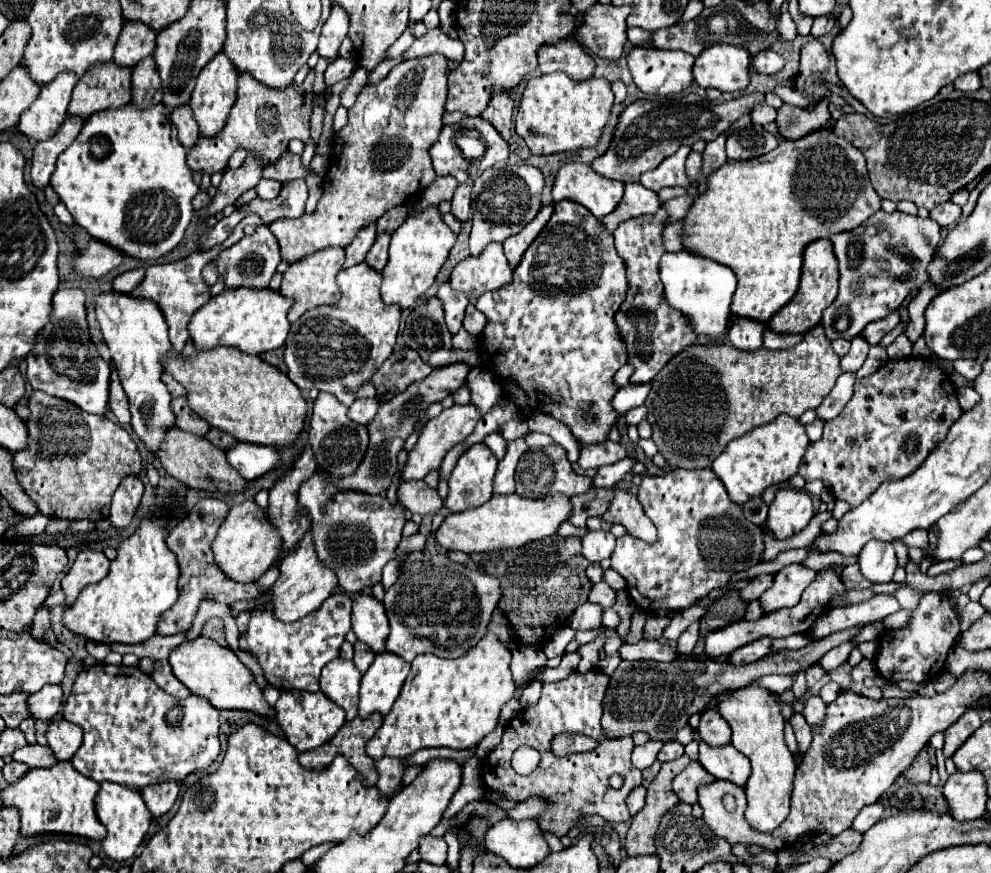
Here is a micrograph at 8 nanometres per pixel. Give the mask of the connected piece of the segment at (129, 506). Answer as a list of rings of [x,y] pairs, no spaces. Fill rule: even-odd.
[[[127,477],[125,481],[121,481],[121,485],[117,487],[117,491],[113,495],[109,521],[115,527],[125,529],[131,523],[141,497],[143,497],[143,483],[141,481],[137,481],[135,477]]]

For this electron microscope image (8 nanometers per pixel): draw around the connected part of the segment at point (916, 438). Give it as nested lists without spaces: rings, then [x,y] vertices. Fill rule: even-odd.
[[[917,357],[887,361],[873,375],[855,383],[853,397],[849,399],[841,415],[827,421],[823,437],[811,443],[805,451],[799,475],[803,475],[805,481],[821,479],[827,487],[833,489],[837,499],[843,499],[851,507],[855,507],[865,501],[883,481],[903,479],[911,475],[937,447],[937,443],[945,439],[949,425],[953,425],[953,421],[961,417],[961,413],[963,411],[957,401],[955,385],[943,375],[943,371],[935,363]]]

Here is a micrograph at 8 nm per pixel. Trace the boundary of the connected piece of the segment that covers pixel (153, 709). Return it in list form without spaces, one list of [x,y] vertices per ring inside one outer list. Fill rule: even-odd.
[[[95,665],[85,667],[75,683],[73,691],[63,705],[63,717],[83,729],[83,745],[73,755],[73,767],[97,781],[113,781],[129,789],[143,789],[147,785],[163,781],[183,781],[185,777],[205,771],[219,755],[219,711],[211,709],[203,697],[191,695],[187,699],[177,699],[163,689],[159,689],[149,675],[139,667],[125,665]]]

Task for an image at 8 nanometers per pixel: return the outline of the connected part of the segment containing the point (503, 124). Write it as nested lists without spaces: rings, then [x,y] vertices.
[[[493,97],[491,105],[481,113],[485,121],[489,121],[505,141],[511,137],[511,123],[513,123],[513,99],[511,97]]]

